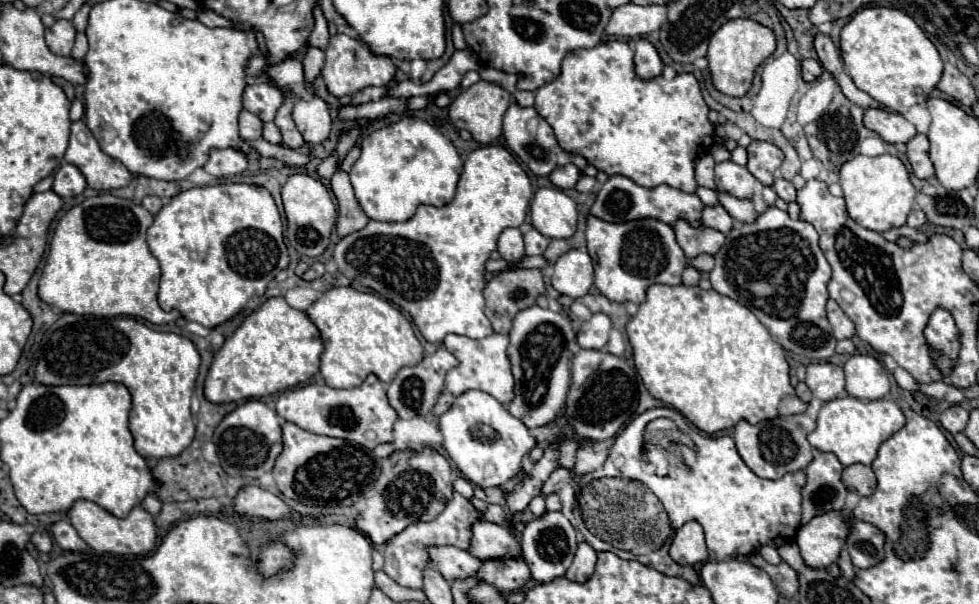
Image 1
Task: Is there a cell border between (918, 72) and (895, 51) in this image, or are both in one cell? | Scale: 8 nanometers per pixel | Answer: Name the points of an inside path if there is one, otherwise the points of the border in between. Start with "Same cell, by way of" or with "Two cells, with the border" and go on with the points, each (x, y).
Same cell, by way of (906, 62)

